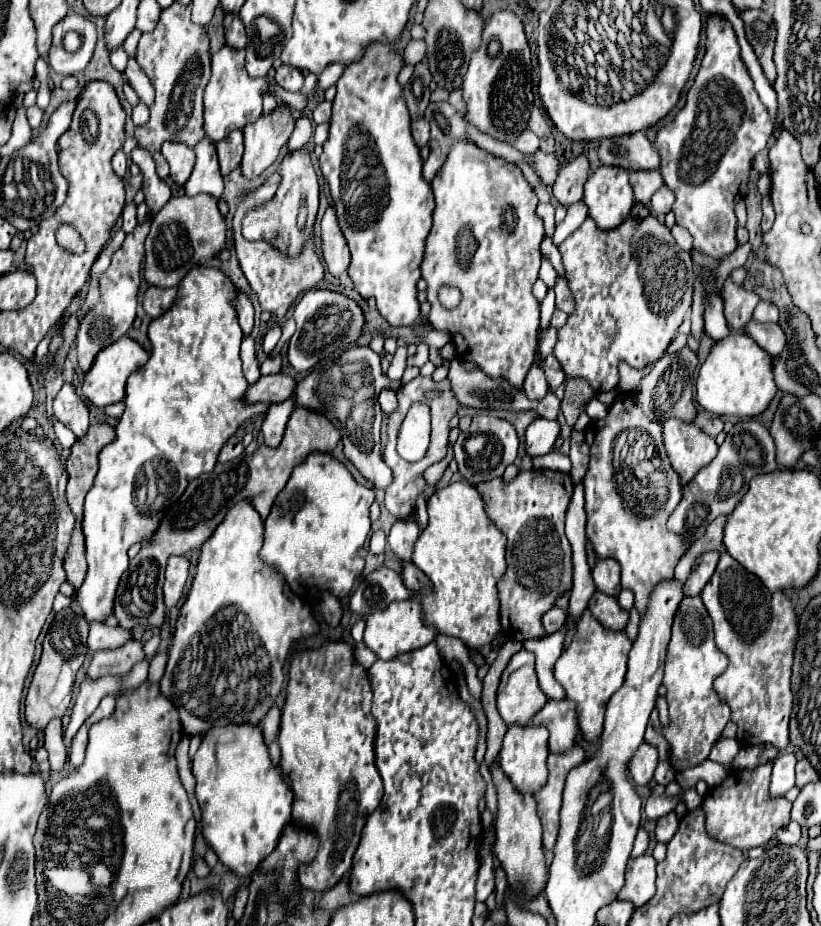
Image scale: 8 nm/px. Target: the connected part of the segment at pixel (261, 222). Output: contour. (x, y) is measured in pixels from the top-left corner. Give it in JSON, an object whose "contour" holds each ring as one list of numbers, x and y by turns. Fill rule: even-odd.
{"contour":[[301,148,301,150,293,152,293,154,287,154,281,160,279,174,281,174,281,182,279,182,279,188,277,188,275,196,271,198,271,202,267,202,261,210,245,214,245,218,243,218,243,236,247,240,265,240,283,254,299,256,303,252,303,248,305,248,305,242,309,242,309,238,313,234,313,224,315,224,315,216,317,216,317,208,319,208,317,172,315,172,315,168,311,164,311,158,309,158,307,150],[301,200,305,200,305,206,307,206,305,232,301,232,297,228,297,216,299,216]]}

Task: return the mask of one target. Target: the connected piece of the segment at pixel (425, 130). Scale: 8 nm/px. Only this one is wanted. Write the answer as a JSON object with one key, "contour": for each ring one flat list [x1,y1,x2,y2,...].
{"contour":[[417,118,413,122,413,138,415,138,417,146,425,146,429,142,429,120]]}

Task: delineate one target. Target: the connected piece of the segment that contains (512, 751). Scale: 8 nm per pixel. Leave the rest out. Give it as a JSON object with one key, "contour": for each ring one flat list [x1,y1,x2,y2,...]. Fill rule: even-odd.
{"contour":[[509,726,503,738,503,746,499,752,501,770,511,780,511,784,521,794,535,794,541,786,545,786,549,770,547,770,547,730,541,726]]}

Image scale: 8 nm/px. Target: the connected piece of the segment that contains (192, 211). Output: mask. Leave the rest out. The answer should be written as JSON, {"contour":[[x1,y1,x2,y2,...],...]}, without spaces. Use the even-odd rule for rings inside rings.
{"contour":[[209,196,171,198,151,220,145,240,143,276,149,286,177,286,187,270,213,258,225,246,225,216,217,208,217,200]]}

